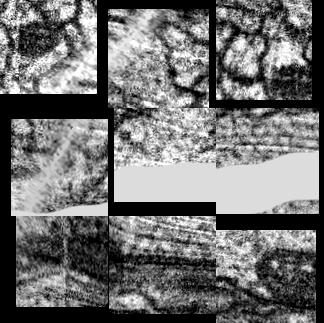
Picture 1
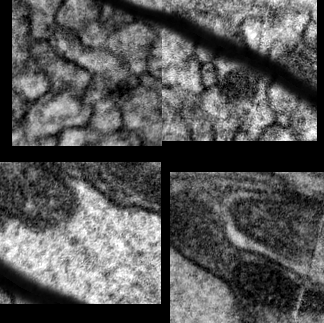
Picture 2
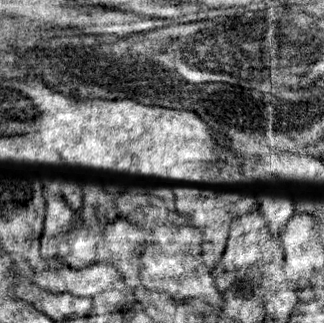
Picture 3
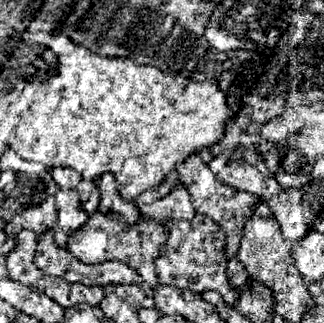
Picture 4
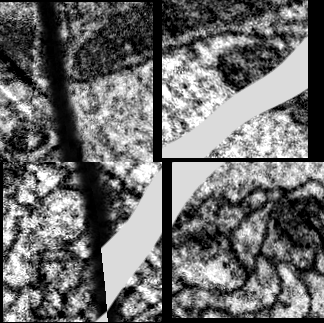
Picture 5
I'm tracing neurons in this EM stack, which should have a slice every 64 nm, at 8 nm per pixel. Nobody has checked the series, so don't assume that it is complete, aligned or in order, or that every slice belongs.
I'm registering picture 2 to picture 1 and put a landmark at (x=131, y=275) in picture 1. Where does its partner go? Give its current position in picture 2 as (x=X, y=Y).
(x=228, y=262)

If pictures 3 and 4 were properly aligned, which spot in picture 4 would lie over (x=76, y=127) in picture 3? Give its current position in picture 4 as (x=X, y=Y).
(x=100, y=86)

